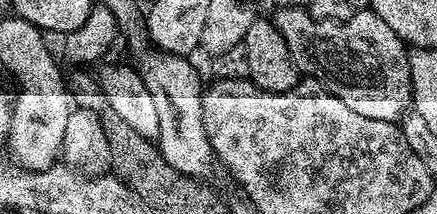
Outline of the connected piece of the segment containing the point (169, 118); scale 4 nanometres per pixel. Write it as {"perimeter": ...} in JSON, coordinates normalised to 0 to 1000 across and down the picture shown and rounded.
{"perimeter":[[[343,238],[318,266],[314,336],[341,407],[341,444],[364,561],[364,636],[359,673],[364,720],[414,818],[449,836],[474,836],[490,790],[497,790],[497,738],[478,668],[478,631],[465,570],[465,421],[469,379],[455,364],[455,341],[435,304],[428,266],[407,266],[403,248]]]}

